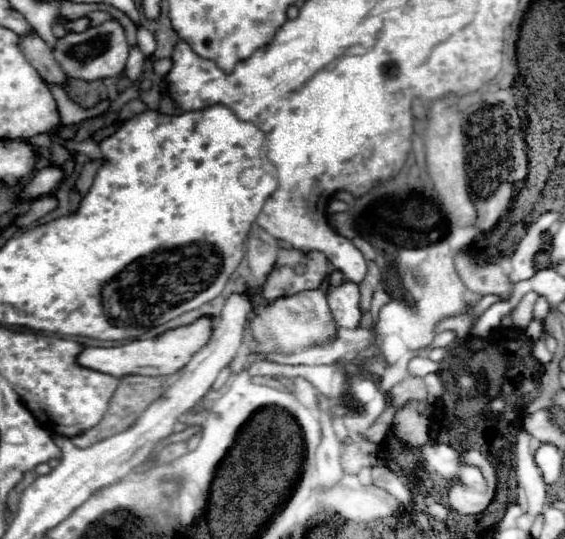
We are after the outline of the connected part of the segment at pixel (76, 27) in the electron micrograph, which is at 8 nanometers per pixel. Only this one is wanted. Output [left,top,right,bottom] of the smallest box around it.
[60,16,90,32]

